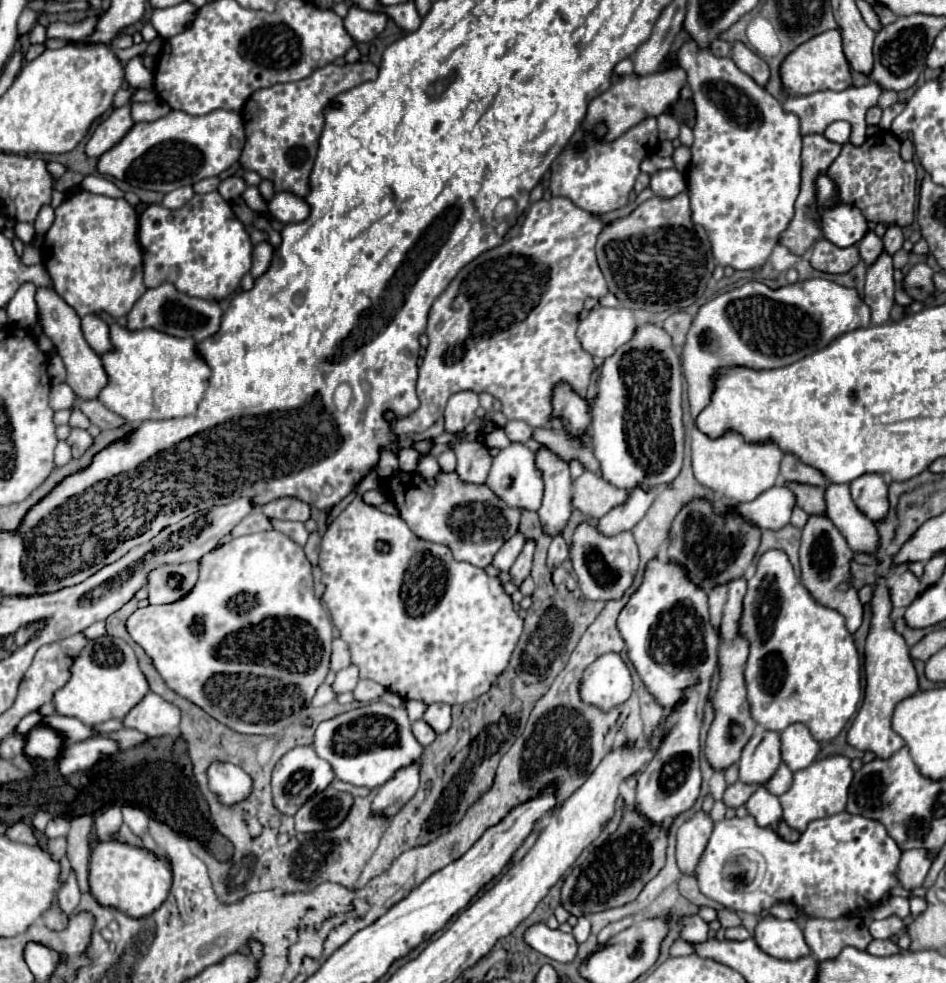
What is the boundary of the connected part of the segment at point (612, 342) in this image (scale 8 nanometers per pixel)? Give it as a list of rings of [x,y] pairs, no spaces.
[[[596,308],[578,326],[582,348],[592,356],[608,358],[622,344],[630,342],[638,322],[628,308]]]

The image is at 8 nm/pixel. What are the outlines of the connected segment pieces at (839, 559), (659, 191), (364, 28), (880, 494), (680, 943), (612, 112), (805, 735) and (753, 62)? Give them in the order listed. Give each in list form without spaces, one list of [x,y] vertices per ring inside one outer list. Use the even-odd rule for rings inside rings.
[[[810,516],[802,530],[802,544],[800,544],[800,572],[802,572],[802,584],[806,590],[824,606],[830,606],[838,610],[846,618],[848,632],[854,634],[864,616],[864,604],[858,600],[858,594],[854,588],[840,590],[842,584],[850,584],[850,560],[852,550],[846,546],[846,540],[842,538],[840,530],[826,518],[826,516]]]
[[[658,170],[652,174],[650,190],[658,198],[674,198],[686,190],[686,180],[676,170]]]
[[[350,6],[344,18],[344,28],[356,44],[374,40],[386,26],[386,16],[380,12],[366,12]]]
[[[864,474],[850,482],[852,500],[858,510],[872,522],[882,522],[888,516],[888,482],[880,474]]]
[[[682,939],[677,940],[670,948],[670,955],[675,957],[686,956],[694,953],[694,947],[692,944]]]
[[[674,68],[674,70],[664,70],[664,72],[656,72],[650,76],[624,76],[620,82],[612,84],[608,92],[600,94],[598,98],[594,98],[590,102],[586,120],[584,120],[584,128],[590,132],[594,128],[594,124],[598,124],[600,120],[604,120],[608,124],[608,134],[606,140],[614,140],[618,136],[622,136],[630,126],[636,126],[638,122],[642,122],[648,116],[658,116],[664,110],[668,110],[668,106],[678,100],[680,88],[686,84],[686,74],[682,68]]]
[[[790,724],[786,730],[780,732],[780,752],[782,762],[792,770],[808,768],[816,754],[820,752],[820,746],[814,738],[810,738],[810,732],[802,724]]]
[[[736,42],[736,44],[732,46],[732,60],[734,60],[734,64],[736,64],[742,72],[746,72],[750,78],[754,78],[756,84],[760,84],[760,86],[766,84],[768,66],[766,66],[766,62],[764,62],[758,54],[754,54],[748,46],[744,46],[742,42]]]

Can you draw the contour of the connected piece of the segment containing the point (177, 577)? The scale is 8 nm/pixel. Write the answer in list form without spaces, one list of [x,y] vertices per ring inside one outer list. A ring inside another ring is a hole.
[[[188,562],[182,566],[164,566],[150,574],[150,604],[172,604],[182,600],[198,580],[200,562]]]

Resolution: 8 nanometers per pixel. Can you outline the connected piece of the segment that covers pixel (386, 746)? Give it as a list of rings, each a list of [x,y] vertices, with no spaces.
[[[380,700],[318,724],[314,750],[320,758],[330,762],[338,780],[354,786],[366,786],[370,790],[388,782],[400,768],[418,762],[424,752],[410,732],[406,706],[394,708]]]

